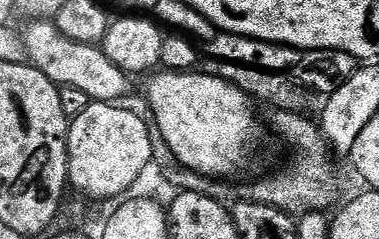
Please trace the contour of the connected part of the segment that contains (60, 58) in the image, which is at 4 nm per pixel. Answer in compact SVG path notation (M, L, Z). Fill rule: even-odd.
M28 21L22 27L21 35L27 53L27 62L38 68L50 82L56 86L68 86L85 92L92 102L114 102L119 97L132 93L132 79L98 45L81 44L69 40L57 27L54 21Z

